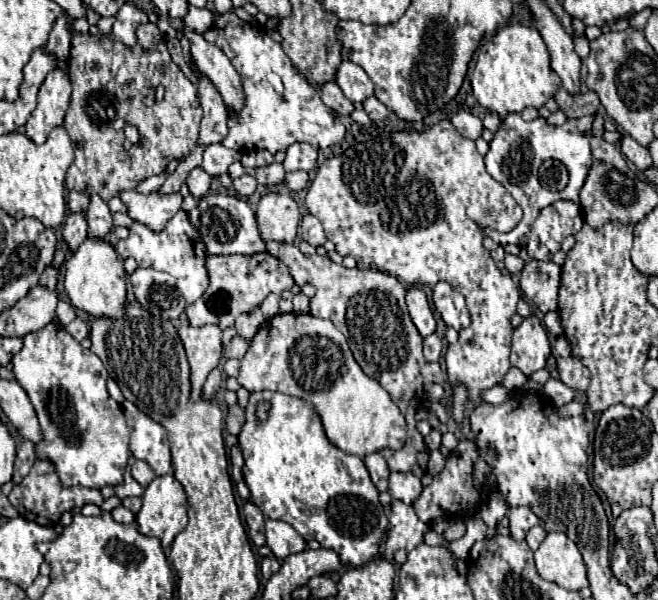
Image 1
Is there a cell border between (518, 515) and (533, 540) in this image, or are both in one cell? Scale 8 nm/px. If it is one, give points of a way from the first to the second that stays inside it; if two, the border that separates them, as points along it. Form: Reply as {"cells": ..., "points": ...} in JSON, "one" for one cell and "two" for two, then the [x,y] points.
{"cells":"two","points":[[525,539],[527,532],[531,528],[534,528],[538,525],[542,525]]}

